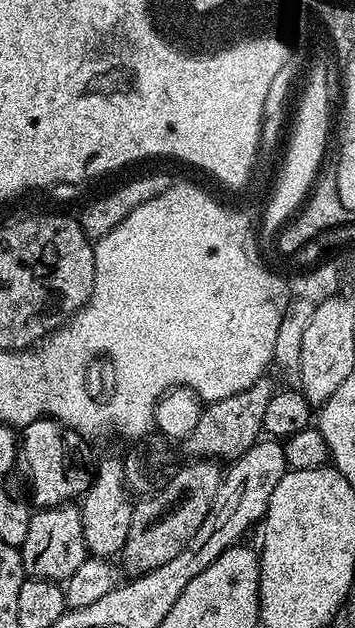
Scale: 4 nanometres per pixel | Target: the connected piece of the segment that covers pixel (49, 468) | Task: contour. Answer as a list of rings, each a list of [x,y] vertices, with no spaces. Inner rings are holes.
[[[42,418],[30,421],[22,429],[22,459],[28,462],[28,491],[37,508],[62,507],[79,500],[92,484],[93,468],[88,468],[87,438],[57,419]]]

